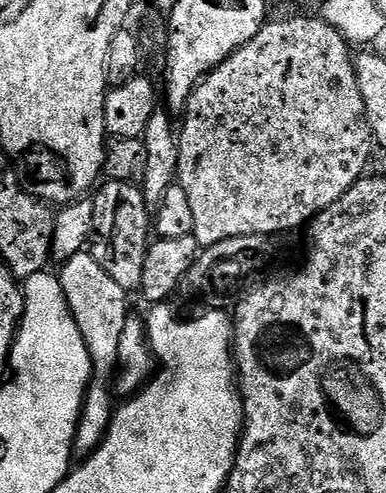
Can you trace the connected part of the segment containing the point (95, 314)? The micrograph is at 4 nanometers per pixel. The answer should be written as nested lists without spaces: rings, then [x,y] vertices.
[[[87,250],[79,252],[73,258],[64,261],[60,267],[62,270],[59,270],[66,301],[69,302],[70,312],[78,324],[78,329],[82,332],[82,337],[85,338],[92,368],[93,379],[83,402],[74,442],[74,453],[81,458],[90,456],[99,447],[111,426],[115,402],[111,400],[110,383],[108,386],[105,380],[110,381],[118,369],[119,344],[125,329],[126,318],[129,315],[129,308],[125,302],[127,290],[110,278],[102,261],[94,253],[89,253],[90,251]]]

